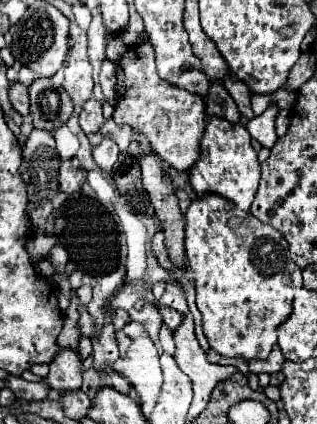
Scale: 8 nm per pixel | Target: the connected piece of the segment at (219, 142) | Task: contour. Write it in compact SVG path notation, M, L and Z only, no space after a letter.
M213 117L207 123L207 129L201 141L201 157L189 171L189 179L197 197L217 193L221 197L231 199L241 209L241 213L247 215L261 179L257 153L251 147L251 135L247 133L247 129L243 125L231 125L221 117Z

